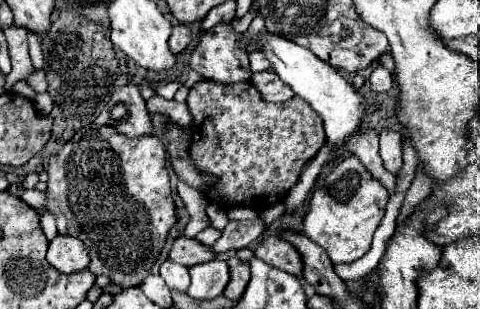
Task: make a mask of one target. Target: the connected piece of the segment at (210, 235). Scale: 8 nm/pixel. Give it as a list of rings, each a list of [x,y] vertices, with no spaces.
[[[205,228],[205,230],[201,230],[201,232],[195,236],[195,240],[197,240],[197,242],[201,242],[203,246],[211,248],[211,246],[219,240],[219,236],[221,236],[221,232],[219,232],[219,230],[215,230],[215,228]]]

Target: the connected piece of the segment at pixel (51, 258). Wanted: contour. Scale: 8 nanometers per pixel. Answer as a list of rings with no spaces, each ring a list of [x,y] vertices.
[[[57,236],[53,242],[49,242],[47,262],[63,274],[73,274],[87,268],[89,252],[73,236]]]

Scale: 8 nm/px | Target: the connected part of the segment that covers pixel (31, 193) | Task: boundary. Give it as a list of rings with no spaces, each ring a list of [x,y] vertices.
[[[25,190],[23,192],[23,202],[27,202],[31,208],[39,208],[39,206],[43,206],[43,196],[45,196],[45,192],[37,192],[37,190]]]

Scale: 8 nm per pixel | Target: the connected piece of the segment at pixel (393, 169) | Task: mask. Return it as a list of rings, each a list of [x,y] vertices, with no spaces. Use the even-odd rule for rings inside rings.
[[[383,130],[381,132],[381,160],[383,166],[391,172],[391,174],[399,174],[401,166],[403,166],[403,140],[401,134],[395,130]]]

